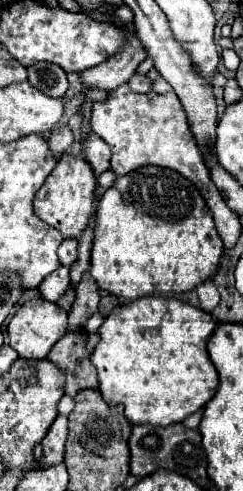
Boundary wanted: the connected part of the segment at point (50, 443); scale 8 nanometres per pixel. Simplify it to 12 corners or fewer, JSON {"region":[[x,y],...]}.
{"region":[[57,416],[41,440],[33,468],[63,462],[67,418]]}

